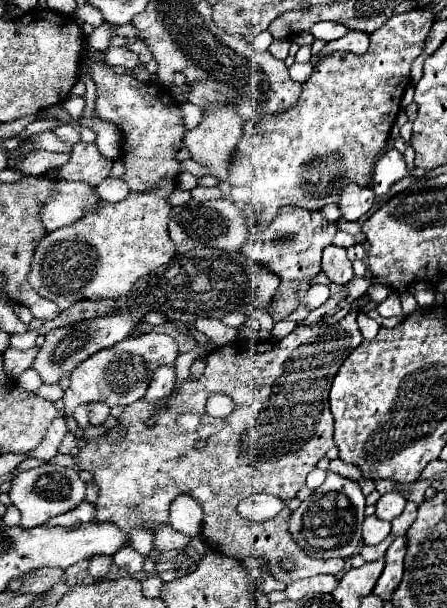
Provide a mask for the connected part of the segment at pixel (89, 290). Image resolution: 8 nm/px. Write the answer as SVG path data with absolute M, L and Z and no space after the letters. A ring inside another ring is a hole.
M167 179L151 193L129 193L121 203L99 201L81 221L47 233L35 247L27 275L29 285L41 297L55 301L59 311L69 309L81 299L117 299L125 295L139 277L159 265L167 265L175 255L173 241L167 233L171 207L165 201L173 189L175 185Z

